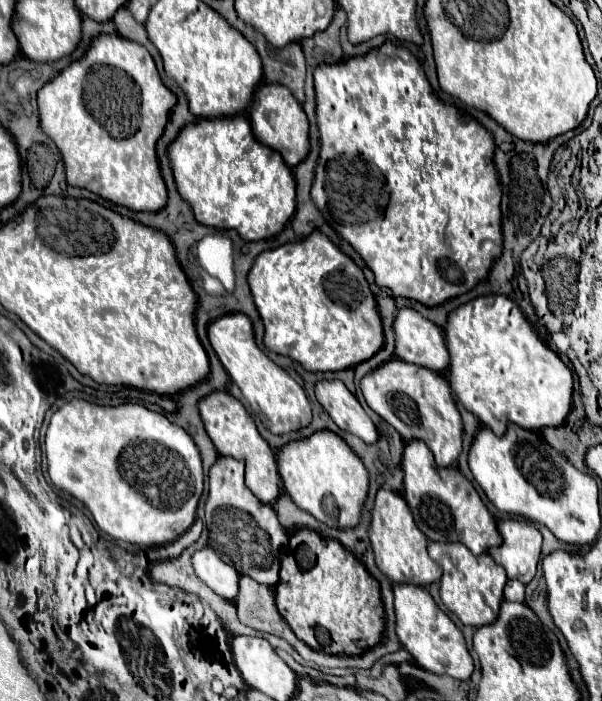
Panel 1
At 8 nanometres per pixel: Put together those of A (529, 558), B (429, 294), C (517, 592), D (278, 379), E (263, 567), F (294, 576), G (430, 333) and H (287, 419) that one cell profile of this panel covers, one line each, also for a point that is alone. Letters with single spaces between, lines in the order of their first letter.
A
B
C
D H
E
F
G

